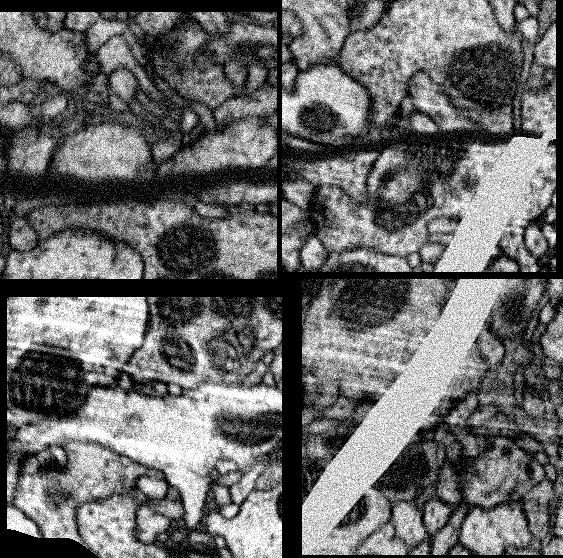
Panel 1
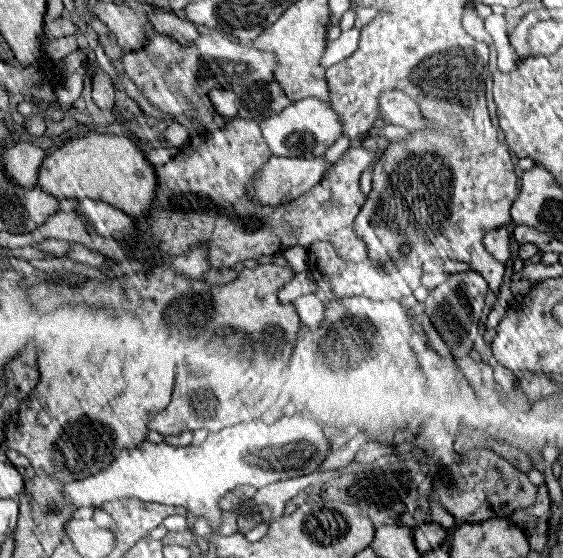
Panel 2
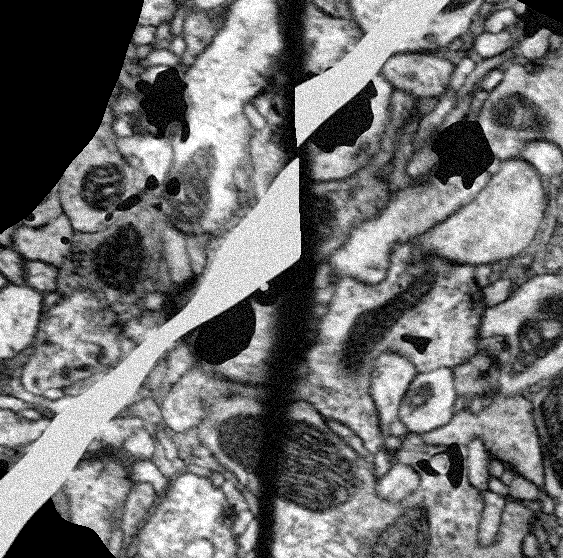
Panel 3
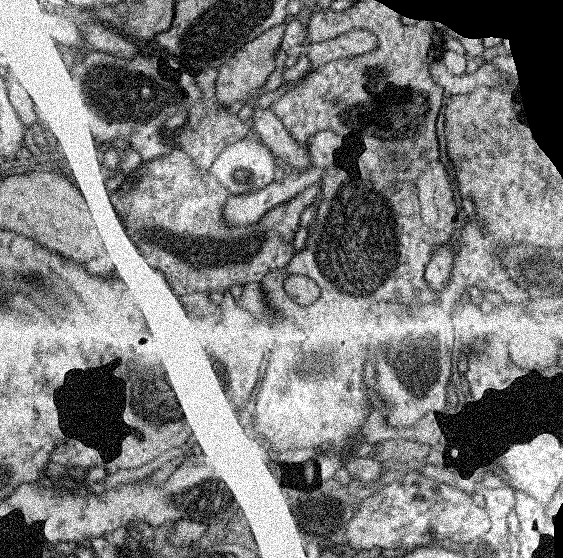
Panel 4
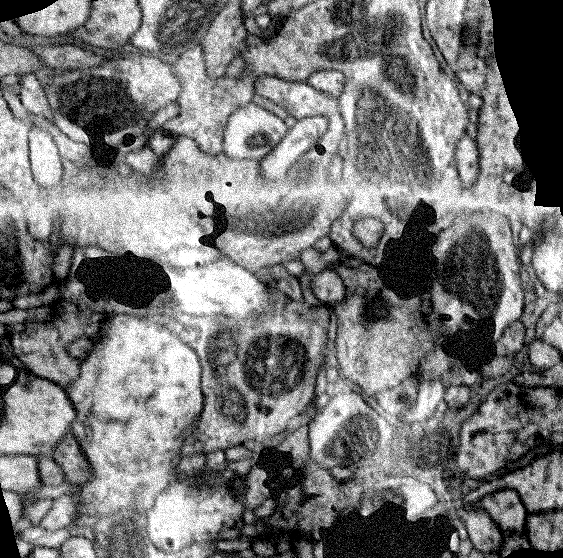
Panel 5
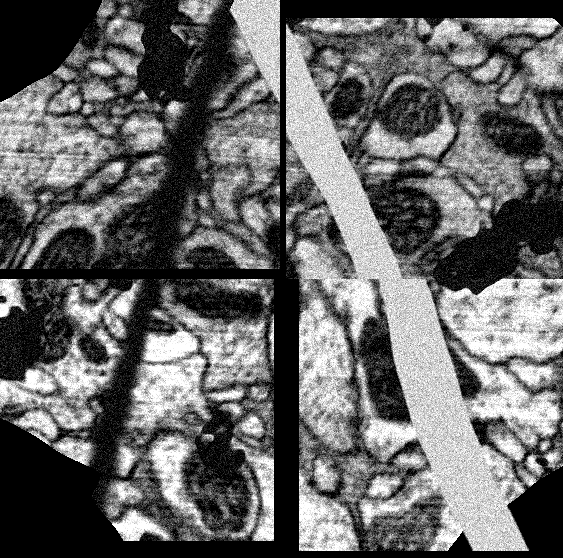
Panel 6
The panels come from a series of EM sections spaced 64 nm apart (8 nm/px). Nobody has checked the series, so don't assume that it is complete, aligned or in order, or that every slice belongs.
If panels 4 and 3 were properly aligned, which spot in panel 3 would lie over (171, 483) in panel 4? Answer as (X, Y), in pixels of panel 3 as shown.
(220, 171)

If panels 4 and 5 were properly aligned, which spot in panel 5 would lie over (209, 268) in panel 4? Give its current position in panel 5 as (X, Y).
(273, 240)

